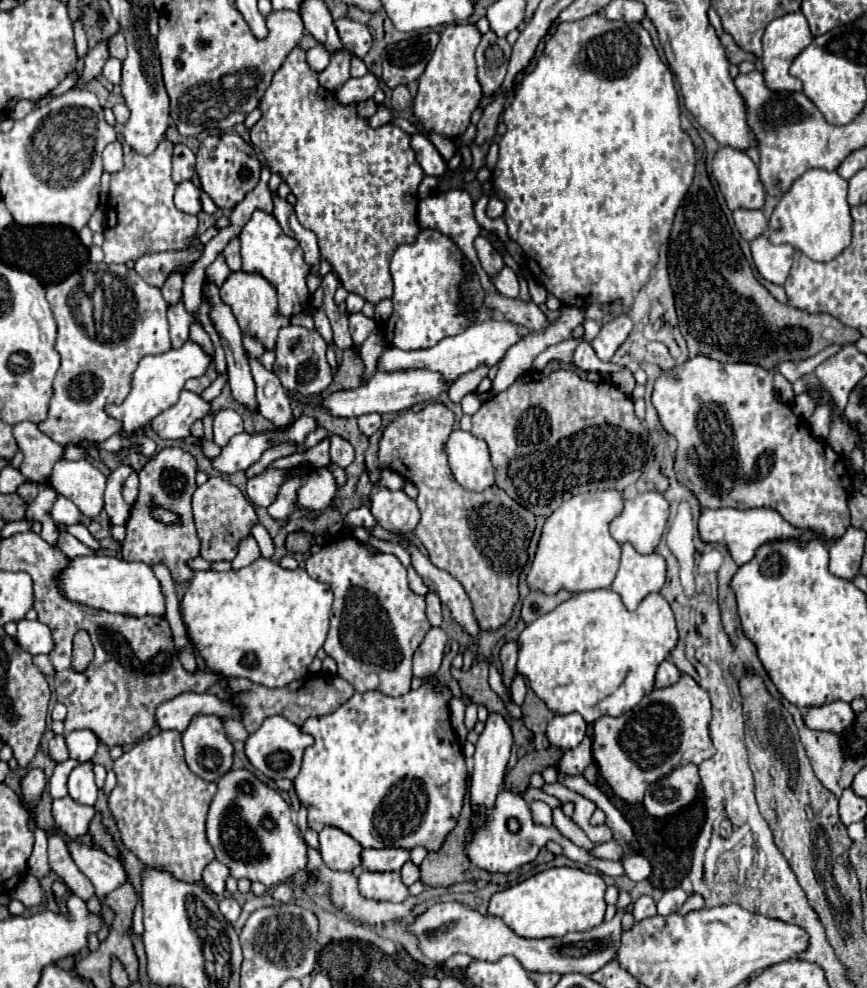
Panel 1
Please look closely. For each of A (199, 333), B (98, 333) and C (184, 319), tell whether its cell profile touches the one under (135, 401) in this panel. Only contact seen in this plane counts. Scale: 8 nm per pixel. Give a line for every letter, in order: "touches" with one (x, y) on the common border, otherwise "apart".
A: touches (201, 346)
B: touches (129, 389)
C: touches (181, 344)

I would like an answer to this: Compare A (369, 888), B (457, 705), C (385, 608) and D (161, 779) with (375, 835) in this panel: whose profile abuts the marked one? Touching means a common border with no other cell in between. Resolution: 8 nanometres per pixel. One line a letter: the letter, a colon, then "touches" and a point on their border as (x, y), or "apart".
A: apart
B: touches (451, 723)
C: touches (383, 693)
D: apart

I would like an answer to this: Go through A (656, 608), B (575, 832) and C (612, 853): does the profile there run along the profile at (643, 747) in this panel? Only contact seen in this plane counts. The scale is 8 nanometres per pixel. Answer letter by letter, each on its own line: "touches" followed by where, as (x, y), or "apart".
A: touches (625, 712)
B: apart
C: apart

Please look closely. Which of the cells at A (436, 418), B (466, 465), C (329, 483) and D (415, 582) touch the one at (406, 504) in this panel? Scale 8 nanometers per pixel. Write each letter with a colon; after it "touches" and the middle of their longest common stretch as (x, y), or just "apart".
A: touches (419, 513)
B: apart
C: apart
D: apart

